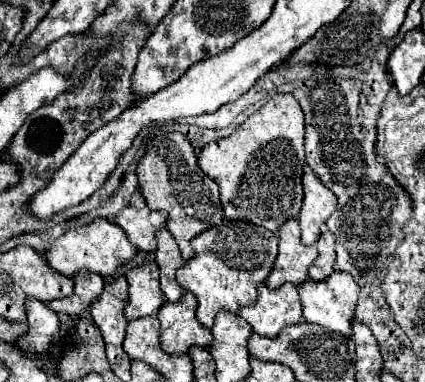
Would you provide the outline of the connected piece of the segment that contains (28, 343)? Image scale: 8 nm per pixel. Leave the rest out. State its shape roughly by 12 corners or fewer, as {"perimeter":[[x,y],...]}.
{"perimeter":[[27,299],[29,329],[17,347],[43,353],[59,331],[59,317],[37,299]]}

